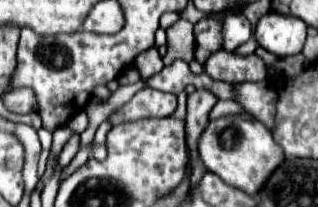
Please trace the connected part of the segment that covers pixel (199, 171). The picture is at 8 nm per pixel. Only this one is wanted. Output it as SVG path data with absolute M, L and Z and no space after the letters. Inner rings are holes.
M199 88L193 94L189 94L189 98L187 98L185 132L187 132L187 146L189 146L191 164L193 164L191 184L195 184L195 180L199 180L199 176L203 176L203 172L205 172L205 168L201 166L201 162L197 158L197 138L199 138L199 132L203 132L203 128L207 126L209 112L217 104L217 100L219 98L207 88Z

